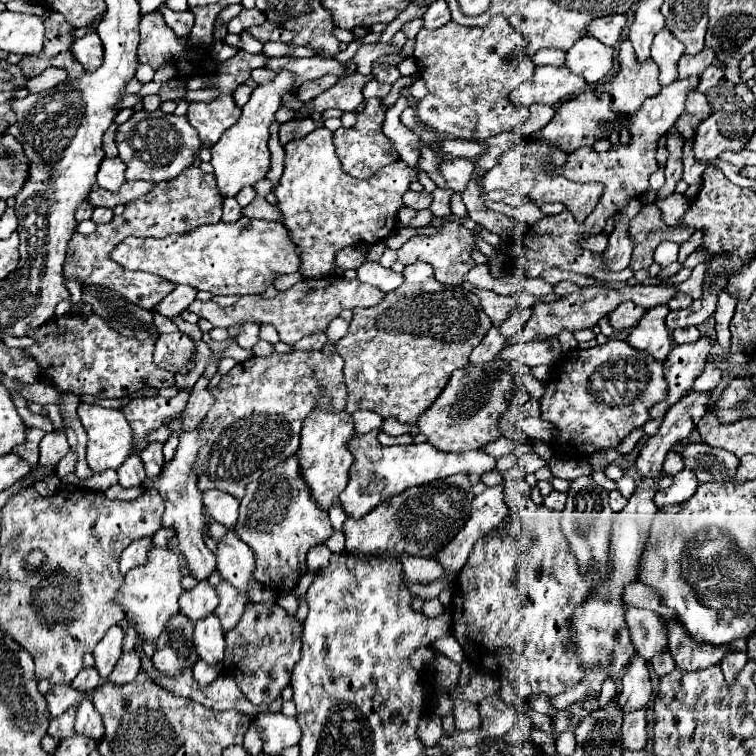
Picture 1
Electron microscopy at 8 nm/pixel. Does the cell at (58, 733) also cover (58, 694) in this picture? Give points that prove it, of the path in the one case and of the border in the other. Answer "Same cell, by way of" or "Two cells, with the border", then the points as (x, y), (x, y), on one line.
Two cells, with the border (50, 719), (60, 717), (67, 709), (69, 709), (69, 707), (77, 705)

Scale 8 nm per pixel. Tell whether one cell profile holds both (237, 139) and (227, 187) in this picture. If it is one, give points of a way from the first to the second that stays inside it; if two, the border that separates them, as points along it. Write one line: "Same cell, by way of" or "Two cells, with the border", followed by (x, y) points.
Same cell, by way of (225, 167), (230, 187)

